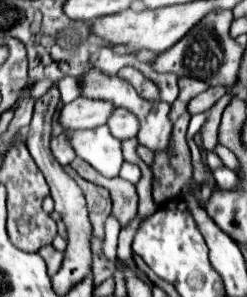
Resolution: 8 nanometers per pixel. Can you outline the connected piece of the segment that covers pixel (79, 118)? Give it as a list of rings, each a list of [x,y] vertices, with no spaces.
[[[76,98],[74,102],[66,104],[60,112],[60,124],[66,130],[82,130],[82,128],[96,128],[106,124],[106,120],[116,110],[116,104],[106,100],[86,100]]]

